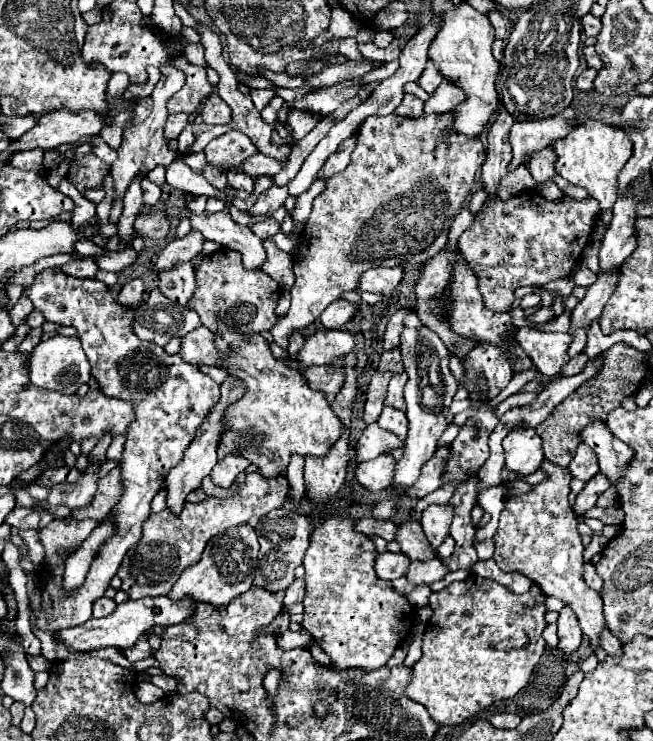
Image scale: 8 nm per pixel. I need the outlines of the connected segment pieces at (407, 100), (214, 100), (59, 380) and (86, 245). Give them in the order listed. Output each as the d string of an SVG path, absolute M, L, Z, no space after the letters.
M404 94L404 100L402 100L402 104L396 108L396 114L406 116L406 118L418 118L418 116L424 114L422 108L424 108L422 100L418 100L418 98L412 96L412 94Z
M214 86L212 96L202 106L202 120L204 120L204 124L220 124L220 126L230 122L230 106L220 100L216 86Z
M54 334L46 340L42 340L26 358L28 374L34 386L46 388L46 390L58 390L62 394L74 394L82 384L90 380L90 364L86 360L86 354L82 350L82 344L78 338L68 338Z
M80 239L75 243L74 250L80 252L82 256L100 256L104 254L104 248L96 246L91 240Z

